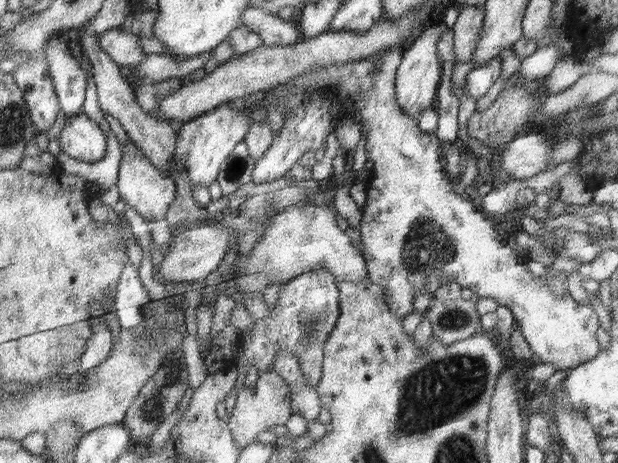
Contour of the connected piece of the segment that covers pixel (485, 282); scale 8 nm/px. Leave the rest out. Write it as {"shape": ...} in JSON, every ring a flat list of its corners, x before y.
{"shape":[[391,46,373,56,359,62,333,64,327,68,313,68,312,71,300,75,290,83,279,85,264,92,261,102,252,106,254,123,268,121,269,97,275,95,281,99,282,111,287,115,287,100,289,93,305,93,319,91,327,93,327,97,337,97,343,116,351,115,363,125,363,133,367,133,365,154,373,161,371,179,368,188,368,200,360,222,360,243,372,283,382,286,386,291,386,301,390,311,398,317,415,313,415,297,421,293,435,293,445,283,457,283,461,288,467,288,479,298,493,298,501,306,511,310,514,327,523,330,523,336,530,342,538,362,553,364,557,370,567,371,578,365,593,361,602,353,602,343,598,339,598,329,601,328,599,315,593,305,587,302,577,303,571,295,556,297,547,286,547,281,537,278,527,271,526,263,521,261,519,252,501,244,501,238,493,223,481,210,476,199,469,194,459,195,453,191,455,179,447,170,447,161,443,157,443,149,436,133,425,133,419,129,415,118,403,111,396,97,395,80,398,67,403,61,403,46]]}

